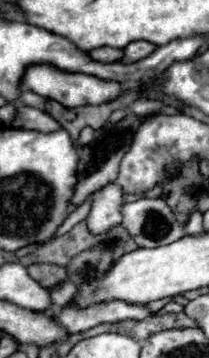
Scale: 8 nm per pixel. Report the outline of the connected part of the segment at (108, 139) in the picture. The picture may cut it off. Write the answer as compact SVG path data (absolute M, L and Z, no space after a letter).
M128 114L126 118L122 118L116 124L108 122L106 126L102 126L100 130L96 130L96 136L94 136L94 140L88 146L84 146L84 148L78 150L78 158L80 158L80 162L78 162L78 184L74 186L74 192L72 192L72 198L70 198L72 208L78 208L80 204L84 204L88 200L88 196L92 192L96 192L100 186L106 186L108 182L114 182L118 178L120 162L122 162L124 154L128 152L136 130L140 128L142 120L146 120L146 118L148 116Z

